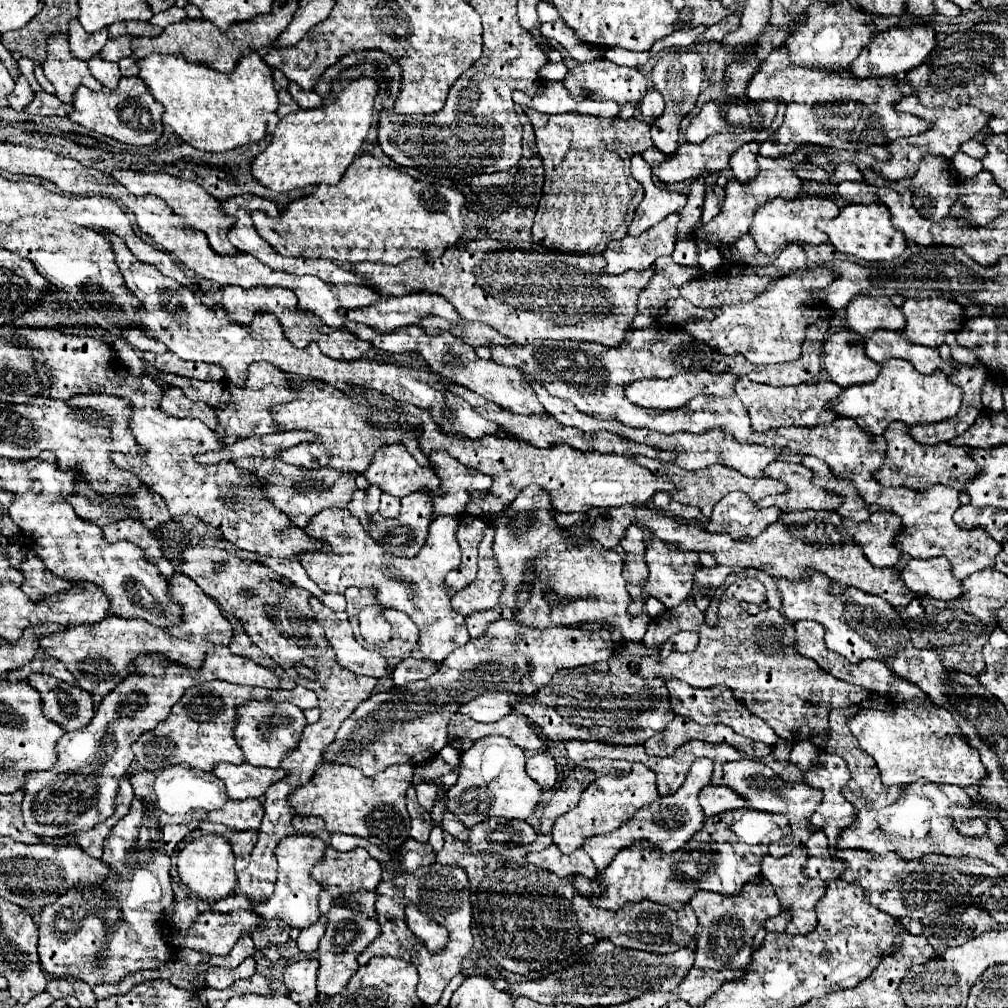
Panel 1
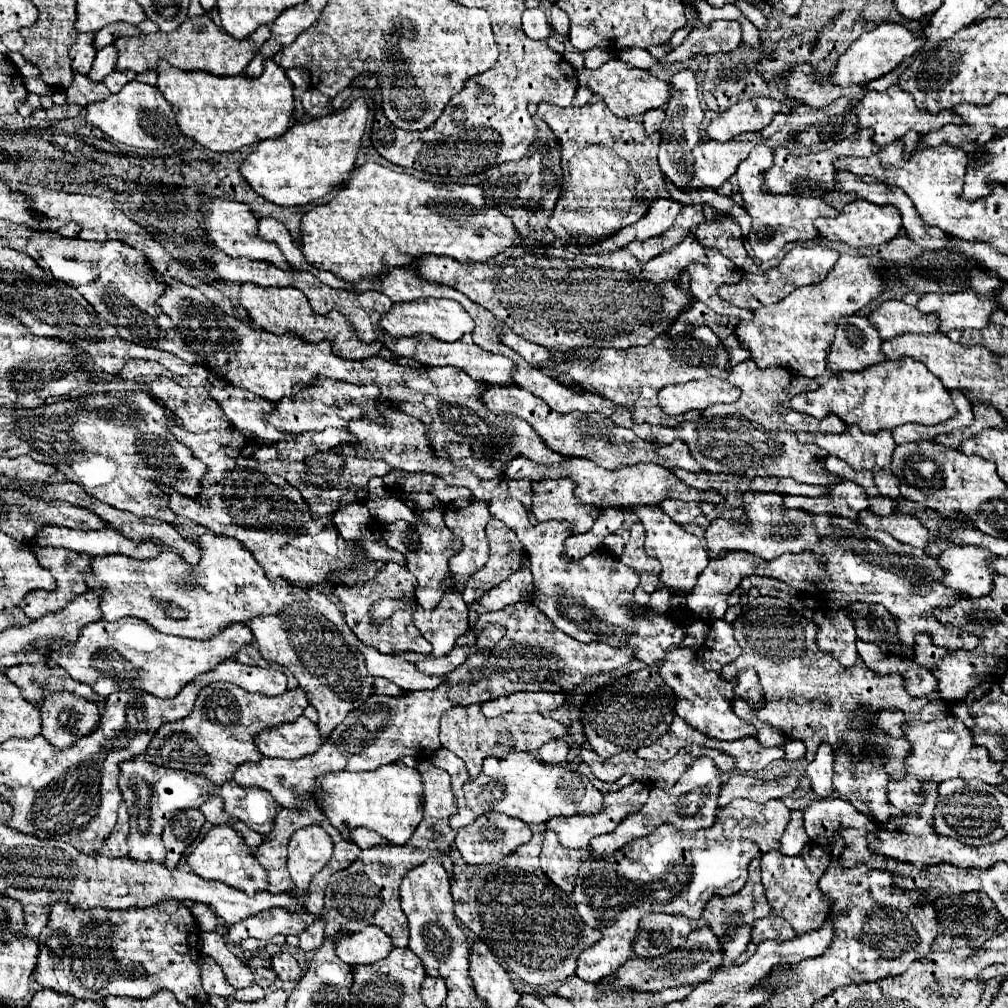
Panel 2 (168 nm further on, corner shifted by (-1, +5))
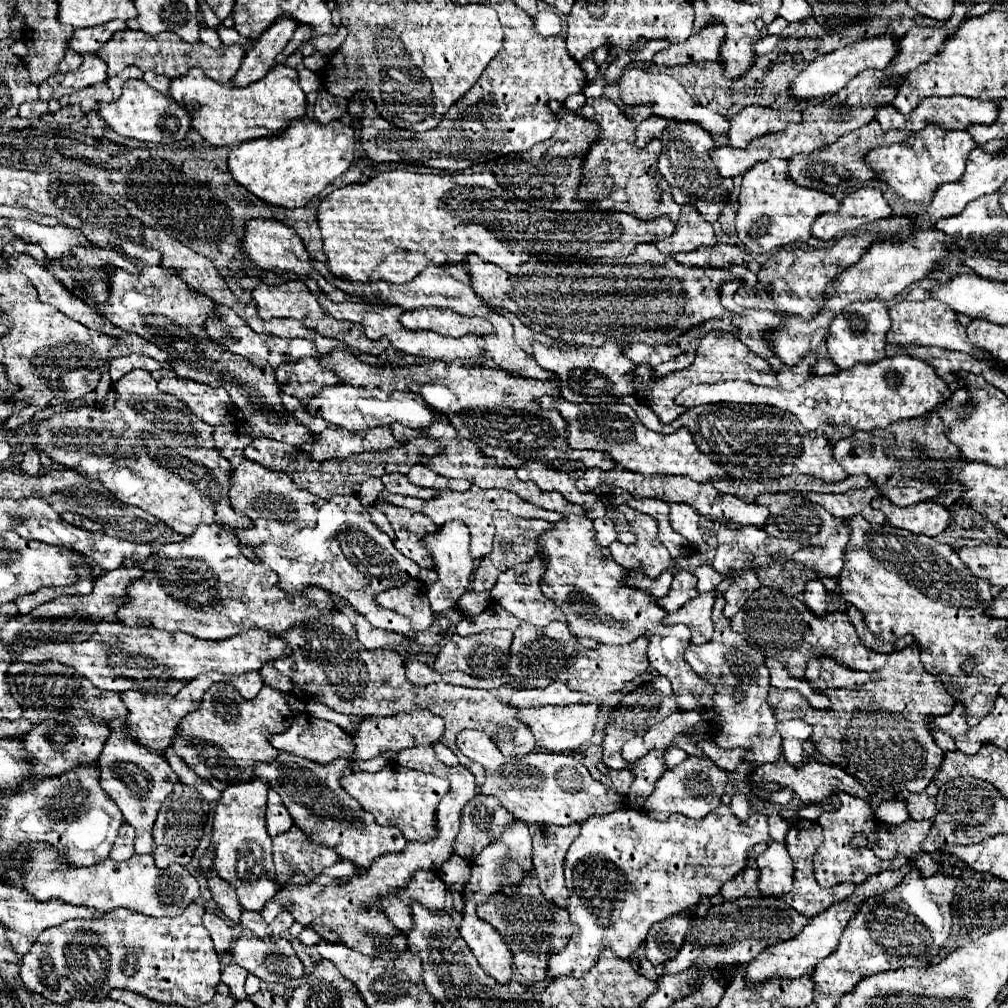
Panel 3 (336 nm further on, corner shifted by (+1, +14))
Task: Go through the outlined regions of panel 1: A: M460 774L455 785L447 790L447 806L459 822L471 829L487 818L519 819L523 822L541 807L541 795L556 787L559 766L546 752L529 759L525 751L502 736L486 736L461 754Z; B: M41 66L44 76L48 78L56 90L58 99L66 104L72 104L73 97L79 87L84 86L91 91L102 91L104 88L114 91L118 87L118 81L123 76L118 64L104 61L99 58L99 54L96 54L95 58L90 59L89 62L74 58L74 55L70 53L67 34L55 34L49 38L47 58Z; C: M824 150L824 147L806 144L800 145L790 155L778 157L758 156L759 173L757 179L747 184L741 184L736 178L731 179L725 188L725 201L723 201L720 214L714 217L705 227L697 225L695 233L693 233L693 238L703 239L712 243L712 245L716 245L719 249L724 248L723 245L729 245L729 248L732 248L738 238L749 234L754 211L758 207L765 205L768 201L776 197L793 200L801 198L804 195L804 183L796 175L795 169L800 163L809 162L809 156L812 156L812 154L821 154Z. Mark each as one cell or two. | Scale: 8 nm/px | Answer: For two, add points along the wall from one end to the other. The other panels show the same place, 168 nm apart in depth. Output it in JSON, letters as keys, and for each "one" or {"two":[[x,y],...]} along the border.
{"A":{"two":[[527,759],[525,762],[527,774],[543,790]]},"B":{"two":[[87,62],[90,73],[105,87]]},"C":"one"}

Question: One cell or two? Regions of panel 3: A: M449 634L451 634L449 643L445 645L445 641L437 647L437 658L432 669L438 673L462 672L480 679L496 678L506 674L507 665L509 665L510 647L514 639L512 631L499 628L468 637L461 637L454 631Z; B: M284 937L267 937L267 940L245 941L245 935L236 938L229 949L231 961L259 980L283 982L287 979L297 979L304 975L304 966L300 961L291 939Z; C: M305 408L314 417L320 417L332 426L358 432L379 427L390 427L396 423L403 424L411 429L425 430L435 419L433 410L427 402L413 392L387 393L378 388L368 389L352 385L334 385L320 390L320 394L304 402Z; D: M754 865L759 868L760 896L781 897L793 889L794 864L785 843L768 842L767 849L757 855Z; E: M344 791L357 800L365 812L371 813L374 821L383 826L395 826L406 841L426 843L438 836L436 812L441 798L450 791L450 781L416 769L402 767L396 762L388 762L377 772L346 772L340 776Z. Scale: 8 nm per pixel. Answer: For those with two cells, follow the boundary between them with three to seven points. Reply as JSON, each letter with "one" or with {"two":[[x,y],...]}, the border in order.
{"A":"one","B":"one","C":"one","D":"one","E":"one"}

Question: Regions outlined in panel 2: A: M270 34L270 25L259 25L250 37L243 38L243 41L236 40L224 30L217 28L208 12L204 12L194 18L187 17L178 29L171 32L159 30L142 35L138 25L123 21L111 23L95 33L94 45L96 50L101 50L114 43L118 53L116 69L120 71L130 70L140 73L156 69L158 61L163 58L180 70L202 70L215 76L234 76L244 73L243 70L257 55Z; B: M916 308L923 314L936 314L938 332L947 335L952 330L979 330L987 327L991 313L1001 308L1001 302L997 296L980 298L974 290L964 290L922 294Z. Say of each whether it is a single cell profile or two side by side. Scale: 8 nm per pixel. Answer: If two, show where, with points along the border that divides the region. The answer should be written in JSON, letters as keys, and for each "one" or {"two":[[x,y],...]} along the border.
{"A":{"two":[[141,35],[122,35],[114,43]]},"B":"one"}

